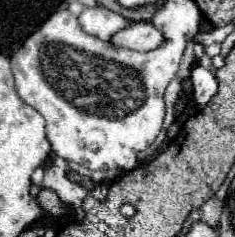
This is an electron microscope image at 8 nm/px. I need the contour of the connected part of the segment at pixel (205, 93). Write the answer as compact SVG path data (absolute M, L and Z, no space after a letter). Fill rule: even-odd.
M200 63L192 69L192 85L194 85L194 101L196 111L204 111L204 107L212 101L212 97L218 93L218 81L212 71L204 69Z

